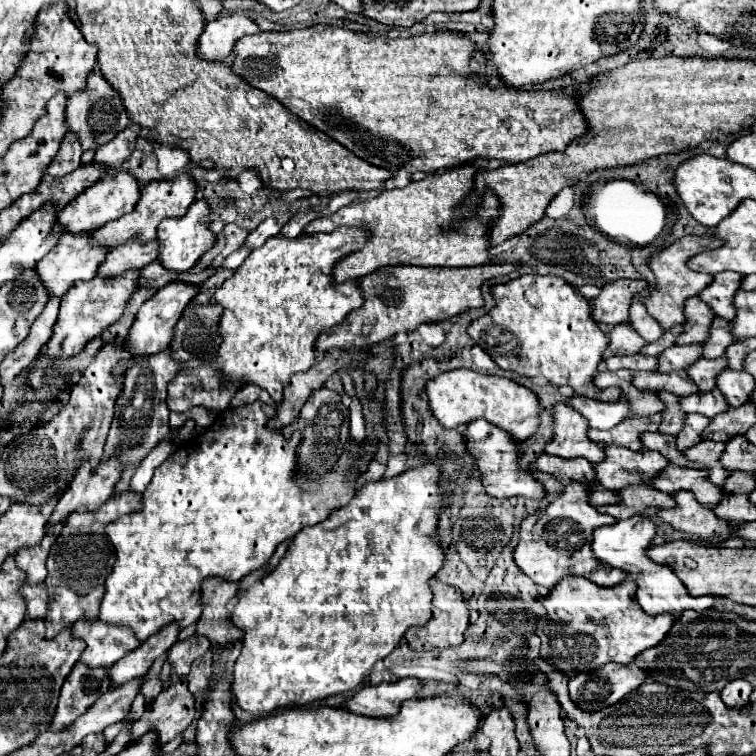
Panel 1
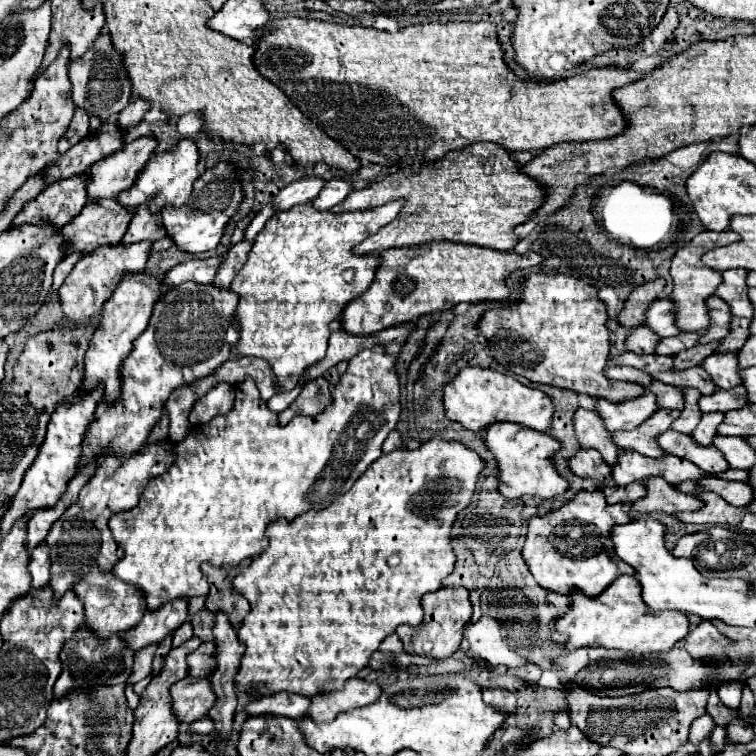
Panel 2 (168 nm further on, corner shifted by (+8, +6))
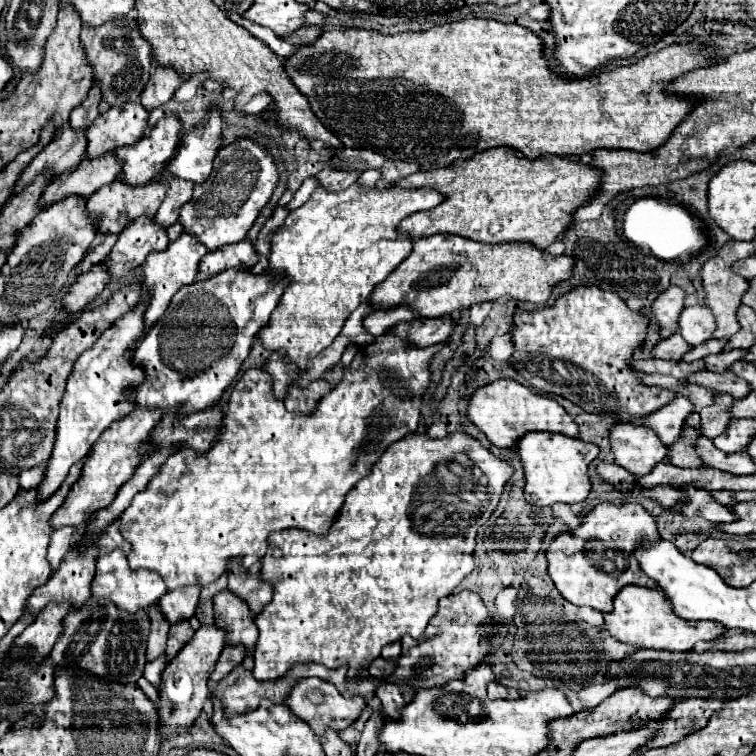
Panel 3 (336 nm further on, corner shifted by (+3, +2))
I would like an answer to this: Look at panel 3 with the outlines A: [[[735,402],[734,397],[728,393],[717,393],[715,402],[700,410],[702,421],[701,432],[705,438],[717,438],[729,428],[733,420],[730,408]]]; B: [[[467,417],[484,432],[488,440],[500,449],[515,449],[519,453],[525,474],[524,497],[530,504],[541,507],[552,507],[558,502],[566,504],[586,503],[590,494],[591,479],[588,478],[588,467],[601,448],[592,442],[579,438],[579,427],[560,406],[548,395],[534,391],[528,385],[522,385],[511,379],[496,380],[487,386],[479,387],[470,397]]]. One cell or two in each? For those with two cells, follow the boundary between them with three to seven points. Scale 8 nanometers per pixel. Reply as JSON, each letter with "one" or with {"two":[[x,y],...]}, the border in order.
{"A":"one","B":{"two":[[578,437],[571,437],[557,432],[530,431],[517,442],[516,449]]}}

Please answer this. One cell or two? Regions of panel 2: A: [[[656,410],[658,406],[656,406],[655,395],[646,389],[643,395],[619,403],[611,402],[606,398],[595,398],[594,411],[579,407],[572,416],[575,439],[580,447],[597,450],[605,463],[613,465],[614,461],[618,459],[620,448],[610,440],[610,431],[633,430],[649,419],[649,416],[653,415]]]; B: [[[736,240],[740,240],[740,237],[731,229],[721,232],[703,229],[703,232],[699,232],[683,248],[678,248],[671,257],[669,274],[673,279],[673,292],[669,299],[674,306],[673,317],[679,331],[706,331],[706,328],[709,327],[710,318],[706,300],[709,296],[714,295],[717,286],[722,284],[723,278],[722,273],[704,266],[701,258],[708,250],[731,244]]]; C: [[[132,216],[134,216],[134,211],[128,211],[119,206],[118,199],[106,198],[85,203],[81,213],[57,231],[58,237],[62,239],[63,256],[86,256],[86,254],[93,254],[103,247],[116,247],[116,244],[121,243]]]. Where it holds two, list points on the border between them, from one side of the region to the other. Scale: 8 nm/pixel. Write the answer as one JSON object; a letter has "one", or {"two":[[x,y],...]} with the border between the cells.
{"A":{"two":[[594,410],[602,421],[609,431]]},"B":"one","C":"one"}

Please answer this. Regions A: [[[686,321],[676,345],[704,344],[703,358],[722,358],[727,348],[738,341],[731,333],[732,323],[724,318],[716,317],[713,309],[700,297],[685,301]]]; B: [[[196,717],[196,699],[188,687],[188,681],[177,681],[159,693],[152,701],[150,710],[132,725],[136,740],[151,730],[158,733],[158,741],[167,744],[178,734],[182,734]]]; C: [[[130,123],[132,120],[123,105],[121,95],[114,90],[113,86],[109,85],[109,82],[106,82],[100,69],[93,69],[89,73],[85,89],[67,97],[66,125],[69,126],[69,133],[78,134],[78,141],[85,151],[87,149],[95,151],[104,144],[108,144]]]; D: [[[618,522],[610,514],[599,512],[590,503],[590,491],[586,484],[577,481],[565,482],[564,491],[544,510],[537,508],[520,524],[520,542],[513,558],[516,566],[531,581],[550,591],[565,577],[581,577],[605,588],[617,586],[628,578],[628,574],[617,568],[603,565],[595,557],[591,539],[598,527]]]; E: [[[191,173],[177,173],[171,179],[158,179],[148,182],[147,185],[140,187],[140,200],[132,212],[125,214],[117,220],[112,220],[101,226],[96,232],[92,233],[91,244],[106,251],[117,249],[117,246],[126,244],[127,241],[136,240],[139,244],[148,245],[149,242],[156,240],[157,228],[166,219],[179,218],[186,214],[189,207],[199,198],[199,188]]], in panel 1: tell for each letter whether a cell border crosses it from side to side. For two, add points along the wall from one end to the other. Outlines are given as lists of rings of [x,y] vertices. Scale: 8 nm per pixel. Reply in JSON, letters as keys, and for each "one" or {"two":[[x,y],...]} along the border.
{"A":{"two":[[716,317],[711,323],[708,337],[704,343]]},"B":"one","C":"one","D":"one","E":"one"}

